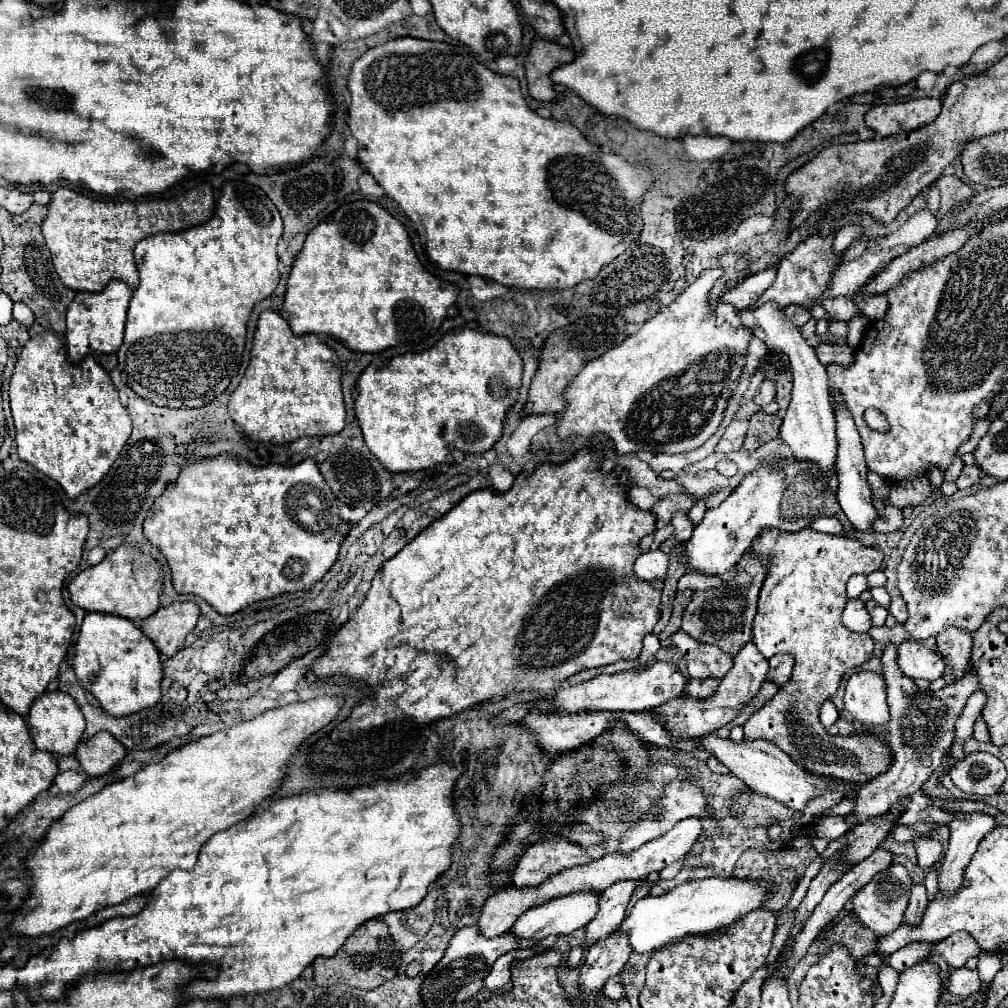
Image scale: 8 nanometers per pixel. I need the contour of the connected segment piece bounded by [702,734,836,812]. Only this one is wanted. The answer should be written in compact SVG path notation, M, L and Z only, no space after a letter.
M710 734L702 740L702 746L706 746L706 750L714 754L714 758L726 764L730 772L740 780L744 780L754 792L774 798L776 802L782 802L786 808L796 812L802 812L810 800L818 798L820 794L826 794L836 786L832 778L806 772L804 768L800 768L800 764L792 762L782 750L778 750L778 746L764 740L754 740L754 742L744 740L740 744L734 744L730 738L718 738L716 734Z

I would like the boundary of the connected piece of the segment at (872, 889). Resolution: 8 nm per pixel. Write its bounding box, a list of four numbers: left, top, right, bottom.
[852,864,910,936]

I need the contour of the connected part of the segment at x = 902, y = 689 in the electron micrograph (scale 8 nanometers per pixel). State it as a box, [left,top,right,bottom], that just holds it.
[854,642,978,820]

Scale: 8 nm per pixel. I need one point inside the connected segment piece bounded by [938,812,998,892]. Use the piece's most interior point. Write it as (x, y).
(966, 830)

